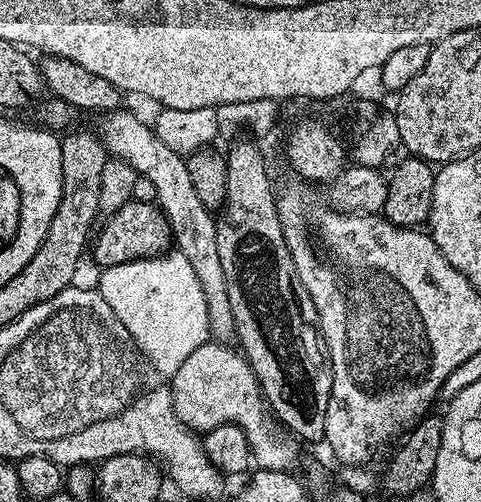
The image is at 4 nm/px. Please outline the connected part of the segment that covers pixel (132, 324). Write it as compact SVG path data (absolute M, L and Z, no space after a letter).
M177 249L149 259L138 259L121 265L102 268L98 272L97 290L101 297L117 313L117 321L129 329L133 341L141 349L141 353L165 377L173 376L185 362L185 357L193 353L202 343L208 342L209 313L205 309L205 293L201 293L201 281L197 281L197 273L193 273L193 265L189 265L189 257L185 257Z

